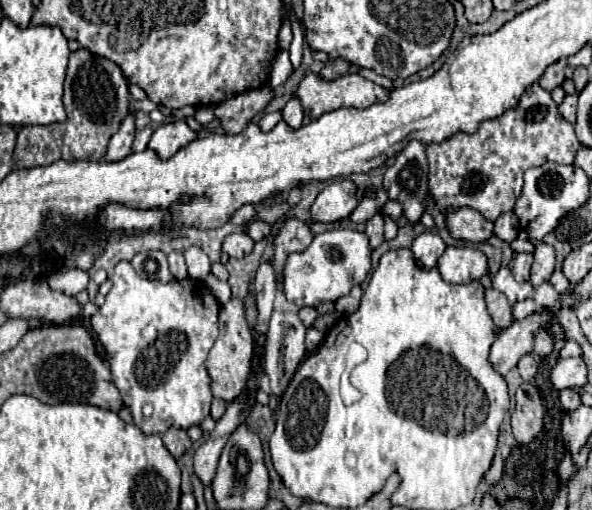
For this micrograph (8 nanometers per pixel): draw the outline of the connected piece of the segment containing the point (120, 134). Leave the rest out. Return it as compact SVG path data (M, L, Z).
M129 114L121 122L117 134L109 140L109 148L107 148L105 160L113 162L113 160L123 160L125 156L129 156L131 144L133 144L133 136L135 136L135 122L133 122L133 114Z

